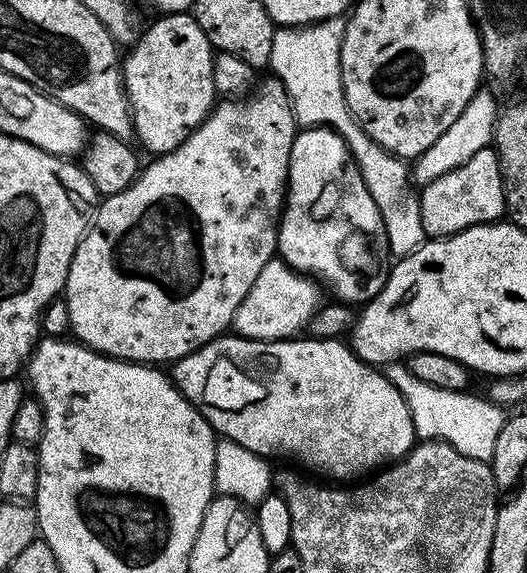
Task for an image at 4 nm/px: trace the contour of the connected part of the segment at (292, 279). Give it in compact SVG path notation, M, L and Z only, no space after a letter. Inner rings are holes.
M278 257L270 259L262 267L257 280L253 281L252 288L238 306L231 326L234 334L253 340L296 336L320 306L321 300L316 288L318 289L318 286L310 276L292 270Z

